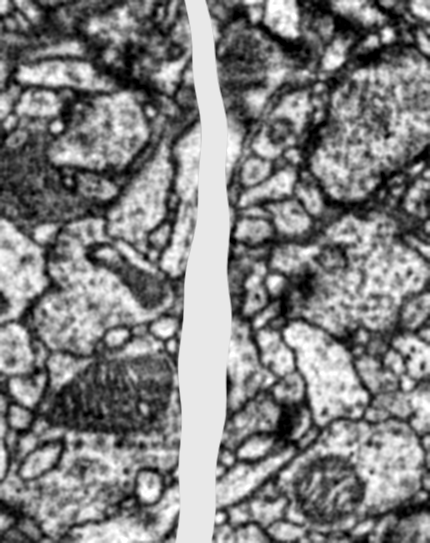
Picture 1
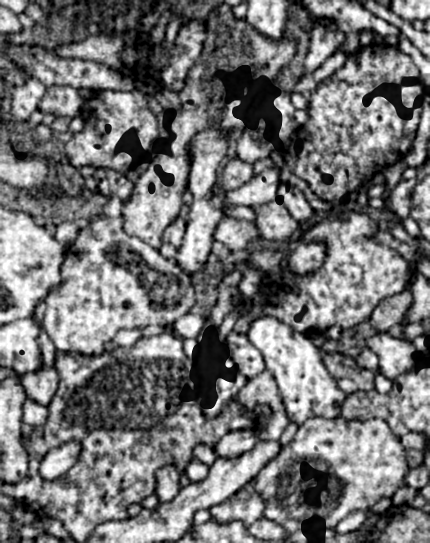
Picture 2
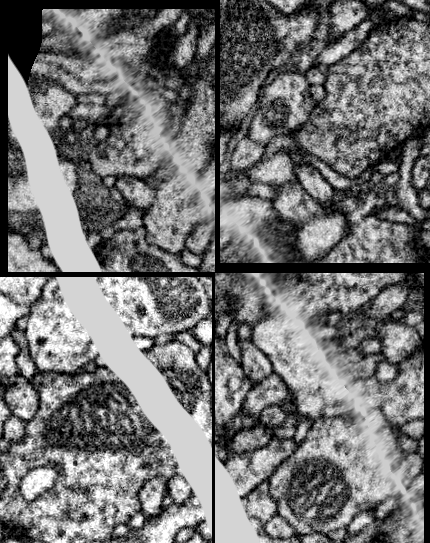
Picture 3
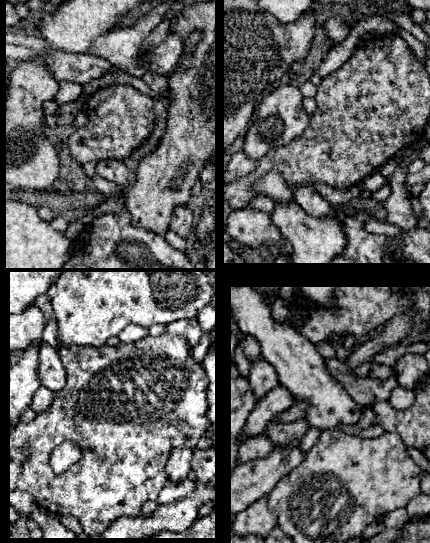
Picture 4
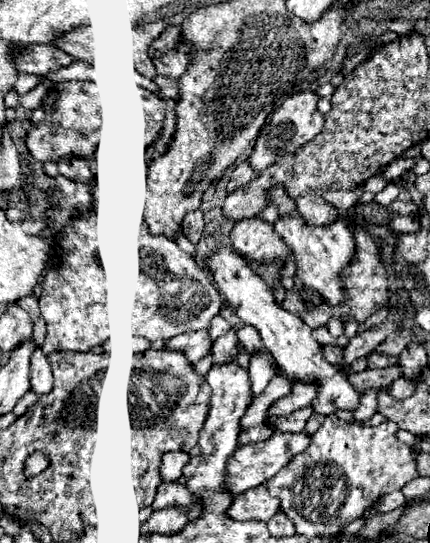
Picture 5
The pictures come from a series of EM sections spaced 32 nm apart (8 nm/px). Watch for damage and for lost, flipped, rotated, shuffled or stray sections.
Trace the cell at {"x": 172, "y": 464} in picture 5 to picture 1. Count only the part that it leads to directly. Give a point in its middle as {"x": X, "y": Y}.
{"x": 149, "y": 484}

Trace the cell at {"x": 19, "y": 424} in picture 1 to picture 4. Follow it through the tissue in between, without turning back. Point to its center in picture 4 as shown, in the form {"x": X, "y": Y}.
{"x": 43, "y": 398}

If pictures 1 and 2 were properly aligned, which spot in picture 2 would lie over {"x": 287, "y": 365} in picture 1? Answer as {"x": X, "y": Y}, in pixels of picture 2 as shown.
{"x": 256, "y": 366}

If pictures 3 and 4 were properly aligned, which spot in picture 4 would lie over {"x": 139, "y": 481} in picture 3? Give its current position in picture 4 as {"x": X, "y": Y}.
{"x": 165, "y": 455}

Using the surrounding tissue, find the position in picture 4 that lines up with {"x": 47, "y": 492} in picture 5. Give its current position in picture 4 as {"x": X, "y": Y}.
{"x": 79, "y": 484}

